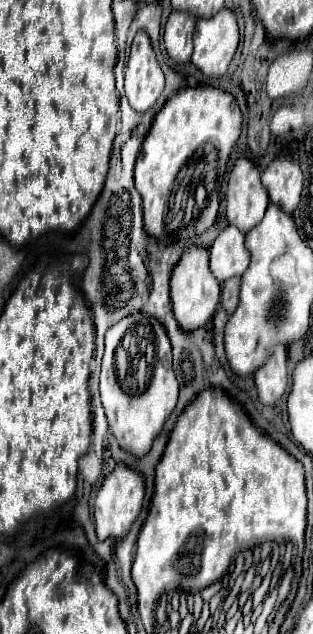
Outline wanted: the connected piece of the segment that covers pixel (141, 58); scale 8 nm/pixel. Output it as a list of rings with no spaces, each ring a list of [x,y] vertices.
[[[138,31],[132,41],[126,65],[126,97],[138,113],[144,113],[156,103],[162,89],[164,75],[152,49],[150,37],[146,31]]]

